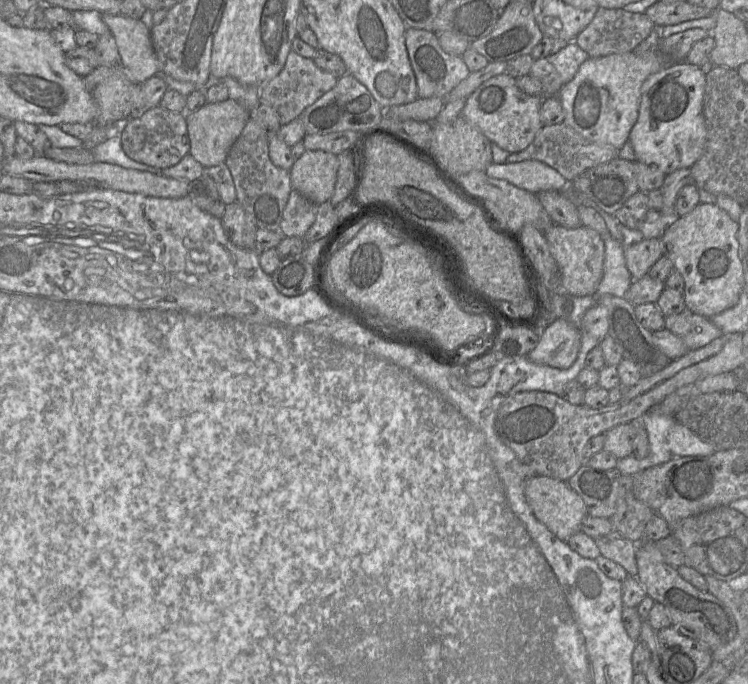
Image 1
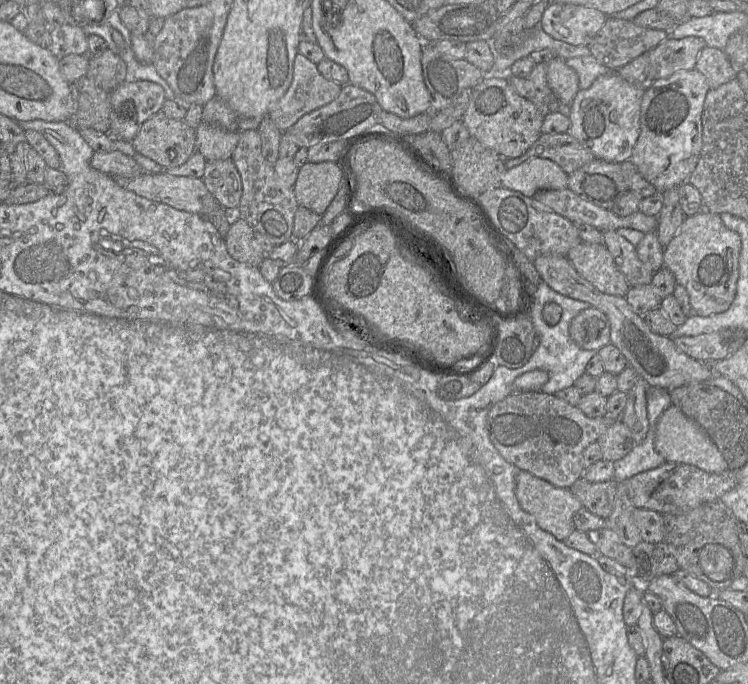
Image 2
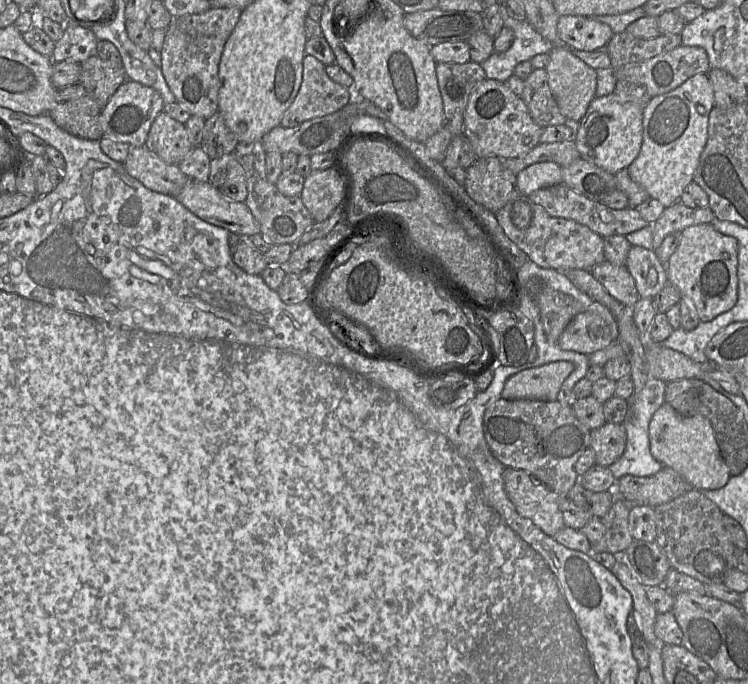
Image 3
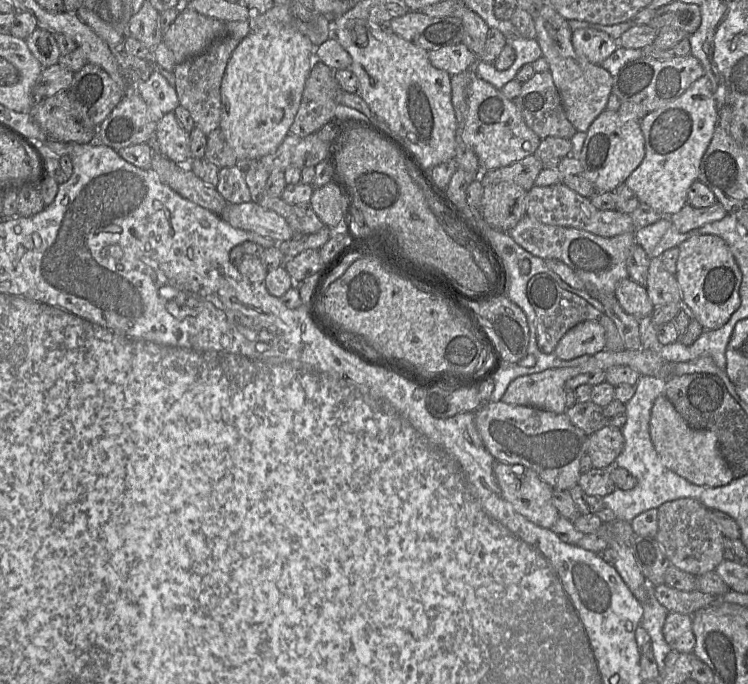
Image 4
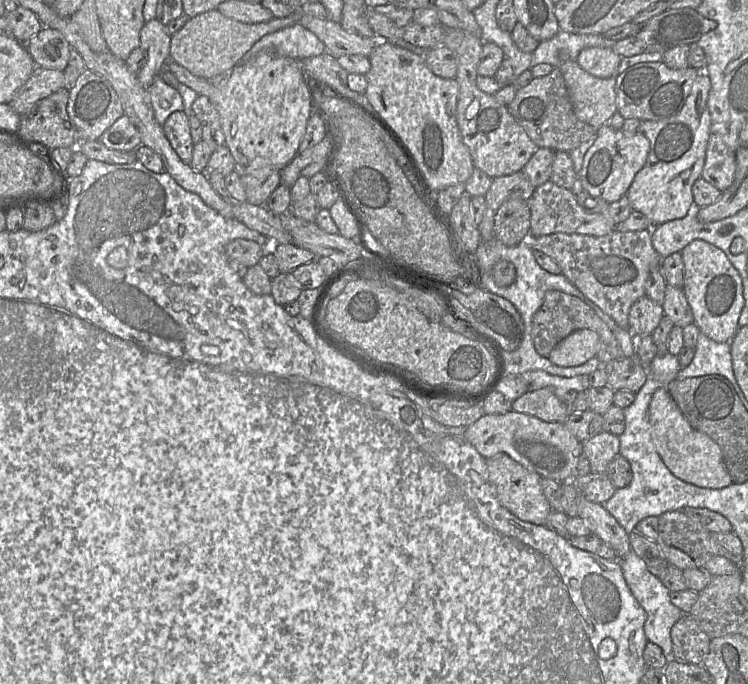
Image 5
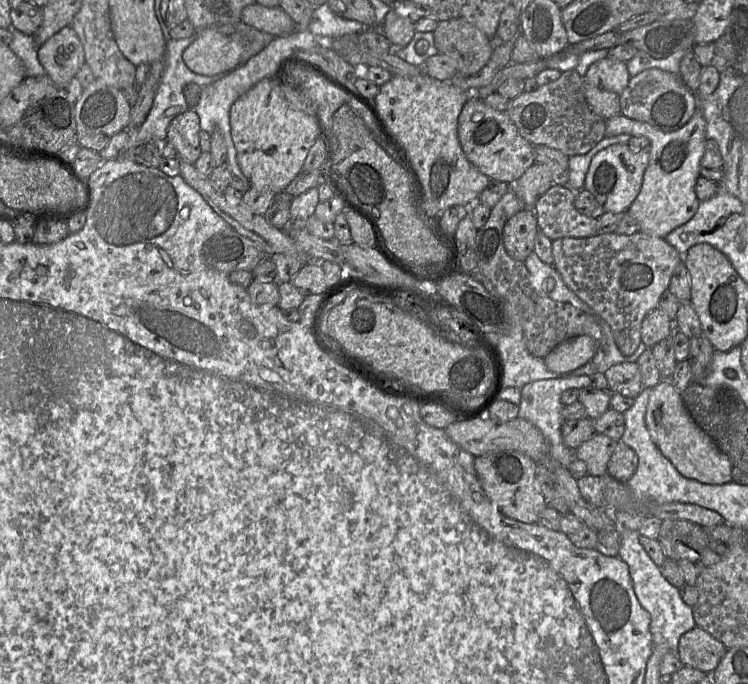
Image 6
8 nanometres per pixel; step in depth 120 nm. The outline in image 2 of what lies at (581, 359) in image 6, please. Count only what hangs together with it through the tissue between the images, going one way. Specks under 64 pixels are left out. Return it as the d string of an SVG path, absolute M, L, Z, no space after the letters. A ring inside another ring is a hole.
M595 307L576 315L569 326L570 338L582 349L598 351L610 342L610 323L607 316Z

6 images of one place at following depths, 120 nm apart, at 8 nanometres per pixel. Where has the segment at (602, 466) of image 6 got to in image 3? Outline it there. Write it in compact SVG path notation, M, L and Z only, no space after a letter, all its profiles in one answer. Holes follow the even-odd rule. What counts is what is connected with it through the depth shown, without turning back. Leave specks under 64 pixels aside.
M606 422L591 430L589 447L595 453L596 464L609 467L626 449L626 430L623 424Z

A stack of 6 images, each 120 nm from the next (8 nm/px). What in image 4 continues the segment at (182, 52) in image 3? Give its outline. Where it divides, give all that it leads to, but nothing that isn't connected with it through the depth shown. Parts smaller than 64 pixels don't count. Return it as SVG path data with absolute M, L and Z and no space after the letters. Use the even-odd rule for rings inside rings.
M249 21L225 22L226 33L204 53L175 66L175 90L180 106L192 116L196 127L205 135L220 127L221 84L232 52L249 32Z

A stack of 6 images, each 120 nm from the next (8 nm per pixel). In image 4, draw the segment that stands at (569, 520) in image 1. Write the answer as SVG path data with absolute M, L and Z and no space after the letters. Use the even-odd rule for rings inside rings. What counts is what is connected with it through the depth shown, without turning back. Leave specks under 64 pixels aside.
M496 461L494 475L503 497L527 520L550 529L560 517L552 502L553 489L533 470Z

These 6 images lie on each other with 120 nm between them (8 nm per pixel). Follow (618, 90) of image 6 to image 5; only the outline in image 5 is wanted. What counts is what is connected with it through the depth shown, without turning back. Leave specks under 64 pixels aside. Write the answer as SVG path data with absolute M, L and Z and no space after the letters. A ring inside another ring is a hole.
M589 47L583 49L577 62L589 74L598 78L617 77L621 56L610 47Z

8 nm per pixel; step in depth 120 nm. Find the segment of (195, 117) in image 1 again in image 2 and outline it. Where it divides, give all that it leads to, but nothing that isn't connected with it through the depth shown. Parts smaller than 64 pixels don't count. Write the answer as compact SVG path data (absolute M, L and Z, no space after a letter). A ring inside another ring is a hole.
M202 122L195 130L196 151L207 161L227 160L237 146L240 132L231 132Z

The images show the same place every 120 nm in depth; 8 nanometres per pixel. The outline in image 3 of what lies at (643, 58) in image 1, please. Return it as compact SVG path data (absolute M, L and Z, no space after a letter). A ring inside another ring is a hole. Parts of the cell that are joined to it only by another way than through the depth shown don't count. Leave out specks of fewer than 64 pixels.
M613 92L602 97L595 97L578 122L578 132L573 140L580 158L615 175L628 168L639 155L643 140L643 107L636 102L622 100Z

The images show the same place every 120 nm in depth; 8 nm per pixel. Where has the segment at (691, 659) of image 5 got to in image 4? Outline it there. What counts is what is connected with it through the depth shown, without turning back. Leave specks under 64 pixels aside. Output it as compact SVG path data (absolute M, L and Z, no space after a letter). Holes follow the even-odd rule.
M669 612L662 631L672 650L693 653L696 640L692 629L691 615Z

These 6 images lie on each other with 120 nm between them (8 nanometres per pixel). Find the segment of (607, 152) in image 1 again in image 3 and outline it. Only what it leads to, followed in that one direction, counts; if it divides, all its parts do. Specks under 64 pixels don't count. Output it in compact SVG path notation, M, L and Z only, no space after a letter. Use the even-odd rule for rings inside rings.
M573 139L553 142L539 143L527 154L518 158L500 159L503 166L513 174L518 174L526 167L539 162L554 162L560 167L569 166L580 158L579 151Z

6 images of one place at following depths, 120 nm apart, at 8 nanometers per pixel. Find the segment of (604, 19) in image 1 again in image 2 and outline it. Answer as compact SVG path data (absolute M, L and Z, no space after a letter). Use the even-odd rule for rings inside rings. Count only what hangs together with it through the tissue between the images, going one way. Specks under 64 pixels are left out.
M608 16L587 47L599 63L617 71L669 37L664 30L644 28L631 20Z

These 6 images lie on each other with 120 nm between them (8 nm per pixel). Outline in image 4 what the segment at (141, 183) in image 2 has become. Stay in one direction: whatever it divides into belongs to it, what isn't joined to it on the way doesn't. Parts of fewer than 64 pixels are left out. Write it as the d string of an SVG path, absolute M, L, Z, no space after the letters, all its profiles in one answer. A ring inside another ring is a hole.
M252 201L242 204L228 203L219 216L234 228L271 238L276 243L296 237L283 217Z

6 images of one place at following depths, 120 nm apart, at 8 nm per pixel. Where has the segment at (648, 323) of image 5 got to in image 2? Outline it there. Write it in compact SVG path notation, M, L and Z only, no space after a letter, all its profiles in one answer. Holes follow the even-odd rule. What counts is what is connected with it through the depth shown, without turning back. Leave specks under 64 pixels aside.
M580 242L566 257L577 272L602 293L626 296L630 285L604 244Z

